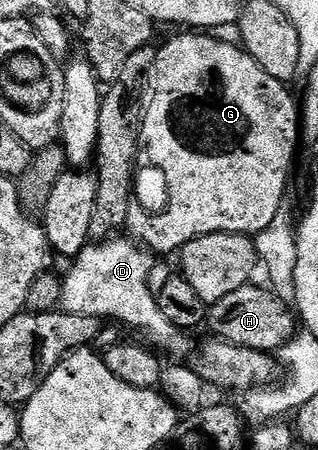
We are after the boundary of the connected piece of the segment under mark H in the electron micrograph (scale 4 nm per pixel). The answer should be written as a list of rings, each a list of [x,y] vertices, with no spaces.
[[[256,282],[234,290],[222,302],[214,302],[206,312],[206,328],[218,340],[225,340],[234,346],[258,350],[269,354],[279,353],[280,349],[296,335],[298,320],[293,309],[283,304],[275,293],[267,287],[259,288]]]

